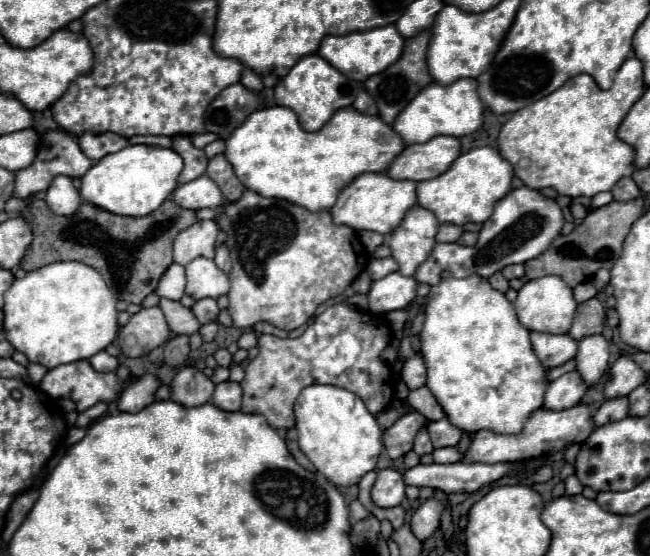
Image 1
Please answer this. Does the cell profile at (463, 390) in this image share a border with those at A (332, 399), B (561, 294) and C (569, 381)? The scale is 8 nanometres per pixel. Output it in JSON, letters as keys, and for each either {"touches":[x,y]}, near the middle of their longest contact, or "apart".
{"A":"apart","B":{"touches":[518,318]},"C":{"touches":[544,393]}}

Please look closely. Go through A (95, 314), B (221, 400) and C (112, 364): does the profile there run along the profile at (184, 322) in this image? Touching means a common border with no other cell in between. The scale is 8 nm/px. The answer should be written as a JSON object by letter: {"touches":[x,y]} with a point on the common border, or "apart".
{"A":"apart","B":"apart","C":"apart"}

